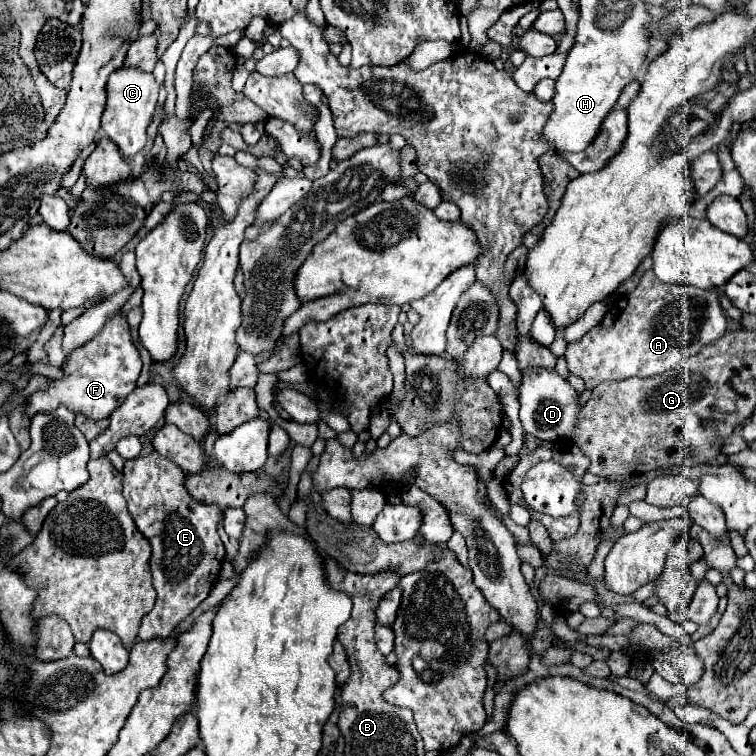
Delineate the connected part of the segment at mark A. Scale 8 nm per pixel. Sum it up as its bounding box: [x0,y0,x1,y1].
[565,269,729,389]

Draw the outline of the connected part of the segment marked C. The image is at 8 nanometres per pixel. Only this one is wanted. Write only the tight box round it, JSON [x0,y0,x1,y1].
[101,69,159,157]

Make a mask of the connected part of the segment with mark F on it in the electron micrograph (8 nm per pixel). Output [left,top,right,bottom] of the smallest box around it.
[27,313,141,419]

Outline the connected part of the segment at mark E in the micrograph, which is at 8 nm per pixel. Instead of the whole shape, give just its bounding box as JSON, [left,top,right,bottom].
[123,451,225,639]

